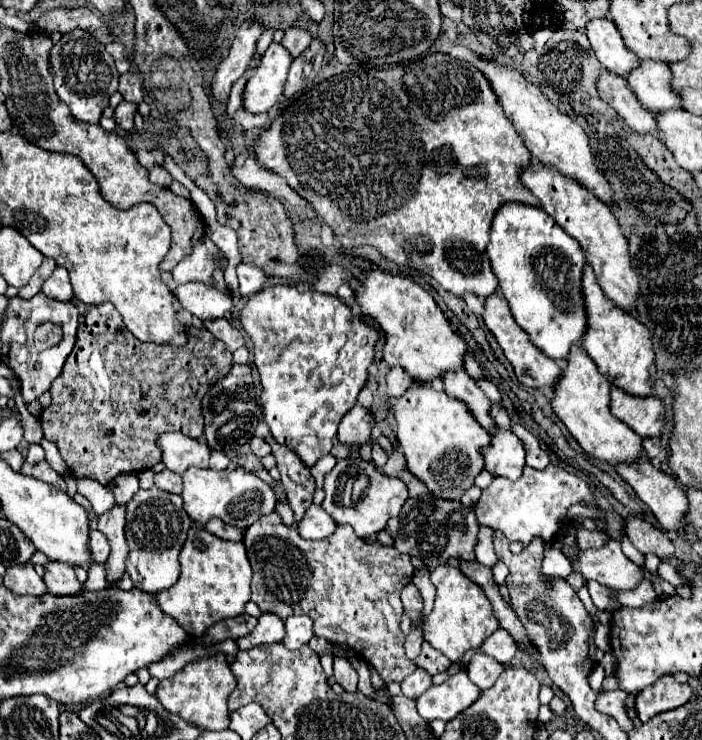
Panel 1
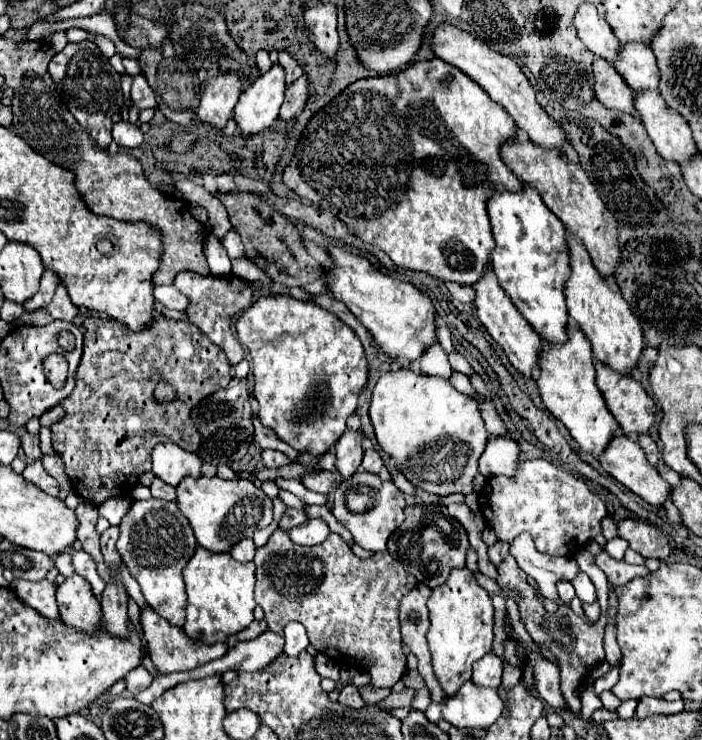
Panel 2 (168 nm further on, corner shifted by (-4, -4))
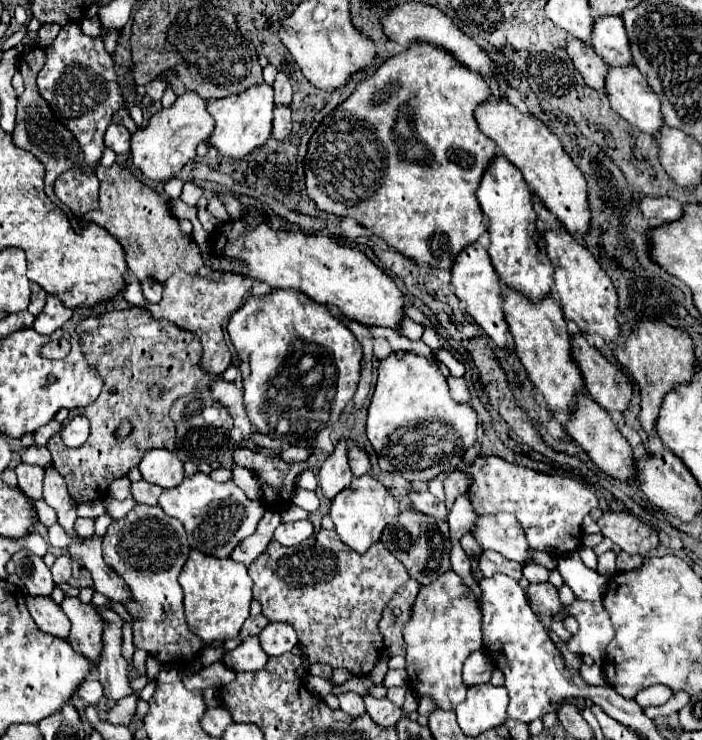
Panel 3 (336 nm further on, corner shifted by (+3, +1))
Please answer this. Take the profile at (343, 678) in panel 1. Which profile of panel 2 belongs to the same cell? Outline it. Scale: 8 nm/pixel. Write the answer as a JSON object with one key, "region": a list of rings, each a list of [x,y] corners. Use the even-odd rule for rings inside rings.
{"region":[[[346,686],[346,688],[342,688],[342,690],[340,690],[340,698],[338,698],[338,702],[342,702],[342,704],[348,706],[348,708],[354,708],[354,710],[366,706],[364,700],[360,698],[356,686]]]}

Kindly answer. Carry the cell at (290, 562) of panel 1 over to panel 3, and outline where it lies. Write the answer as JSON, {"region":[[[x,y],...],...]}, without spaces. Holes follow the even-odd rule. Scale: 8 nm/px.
{"region":[[[319,529],[309,539],[301,541],[301,545],[285,547],[271,541],[267,549],[247,567],[253,579],[253,599],[261,603],[261,613],[273,621],[287,621],[297,629],[299,643],[307,649],[309,663],[327,663],[331,667],[345,667],[353,671],[353,675],[369,675],[375,667],[377,659],[383,653],[383,637],[379,631],[381,611],[407,579],[407,569],[381,545],[375,543],[367,549],[367,553],[359,555],[349,549],[335,531]]]}

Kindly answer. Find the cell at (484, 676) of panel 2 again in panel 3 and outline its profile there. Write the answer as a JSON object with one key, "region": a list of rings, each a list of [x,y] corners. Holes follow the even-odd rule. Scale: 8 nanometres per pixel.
{"region":[[[479,649],[477,653],[473,653],[465,661],[465,665],[463,665],[463,681],[467,685],[489,683],[493,669],[495,669],[495,665],[493,665],[493,659],[489,657],[489,653],[485,653],[483,649]]]}

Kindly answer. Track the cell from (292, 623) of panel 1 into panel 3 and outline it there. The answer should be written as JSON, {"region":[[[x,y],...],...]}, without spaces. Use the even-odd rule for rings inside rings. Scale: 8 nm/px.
{"region":[[[269,623],[267,629],[259,633],[261,647],[267,655],[283,655],[289,653],[297,645],[297,631],[289,623]]]}

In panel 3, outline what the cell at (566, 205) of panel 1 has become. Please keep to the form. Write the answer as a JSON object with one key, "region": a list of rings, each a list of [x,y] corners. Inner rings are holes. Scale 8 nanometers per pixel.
{"region":[[[499,99],[495,105],[491,101],[483,103],[475,111],[477,125],[485,137],[489,137],[499,153],[507,157],[525,177],[533,193],[543,201],[543,205],[559,217],[571,235],[585,237],[591,231],[591,209],[587,201],[587,185],[581,169],[573,165],[571,157],[561,147],[561,141],[539,121],[529,119],[519,113],[517,107]]]}

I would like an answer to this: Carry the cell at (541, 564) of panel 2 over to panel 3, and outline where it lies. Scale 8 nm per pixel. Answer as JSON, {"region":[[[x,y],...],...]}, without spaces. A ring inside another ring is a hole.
{"region":[[[511,513],[483,515],[477,519],[473,537],[483,549],[501,553],[503,557],[517,561],[521,565],[529,559],[529,543],[525,541],[525,531]]]}

